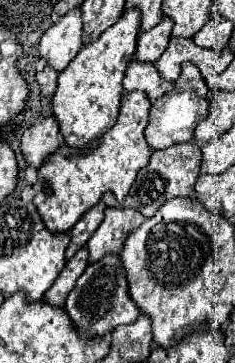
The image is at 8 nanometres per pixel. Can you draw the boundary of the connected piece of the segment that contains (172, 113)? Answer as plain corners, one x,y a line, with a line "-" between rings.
185,63
181,77
177,79
175,91
157,99
149,109
149,125
145,127
145,139
147,139
149,147
151,149
167,149
175,143
191,141
195,125
201,119
205,119
205,115
207,115
207,109
205,111
199,109
201,99
209,99
209,87
207,87
205,79
201,77
201,73
197,71
197,67
193,67
193,63

